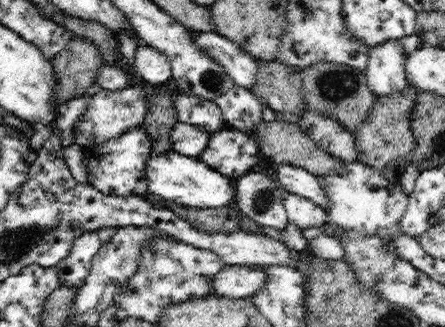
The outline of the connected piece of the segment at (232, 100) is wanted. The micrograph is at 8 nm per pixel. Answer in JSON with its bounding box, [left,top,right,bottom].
[215,85,264,134]

